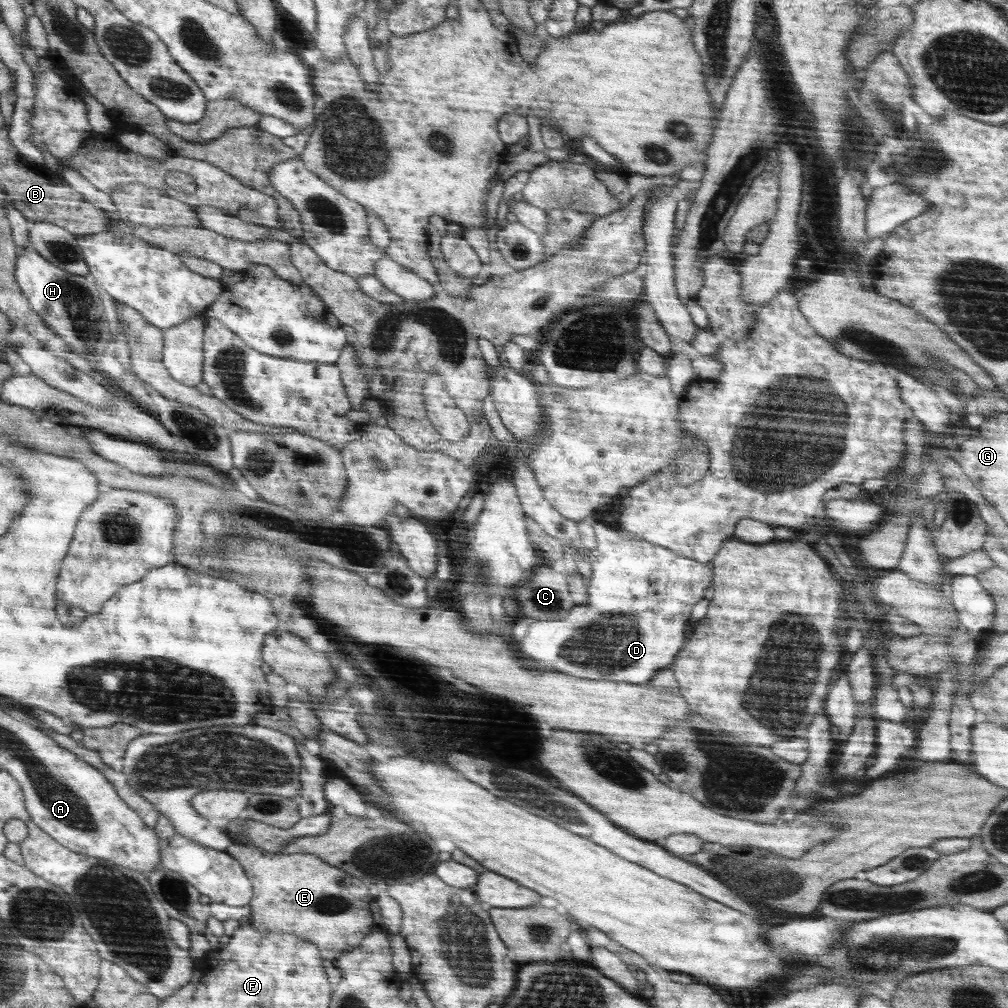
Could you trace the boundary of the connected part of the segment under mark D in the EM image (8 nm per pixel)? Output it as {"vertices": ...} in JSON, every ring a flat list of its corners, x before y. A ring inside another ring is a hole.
{"vertices":[[595,521,593,528,598,546,588,552,592,568,590,584,587,585,588,600,576,606,576,610,564,620,530,624,530,632,522,638,514,638,512,646,518,644,520,656,530,656,540,668,566,672,575,678,649,683,658,670,670,667,676,652,684,646,684,622,690,618,692,606,704,598,706,588,712,584,708,564,688,560,674,554,668,547,632,540,622,534,617,525]]}

